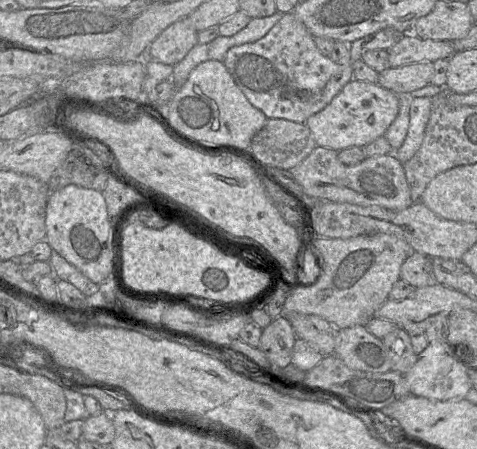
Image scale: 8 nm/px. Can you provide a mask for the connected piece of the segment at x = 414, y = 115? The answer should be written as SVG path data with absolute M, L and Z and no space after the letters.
M429 84L411 93L413 99L410 103L408 132L402 146L393 151L402 164L409 161L419 150L432 112L432 98L441 95L444 90L445 87Z

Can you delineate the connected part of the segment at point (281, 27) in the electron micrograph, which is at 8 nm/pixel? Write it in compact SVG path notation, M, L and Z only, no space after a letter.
M294 12L283 14L282 18L259 40L231 47L223 63L236 85L243 92L248 101L261 110L268 119L281 118L297 123L306 123L312 115L323 110L343 87L354 79L354 64L362 59L362 55L372 50L388 50L406 33L392 28L382 29L366 37L357 39L349 44L349 63L338 64L324 56L317 48L314 37Z

